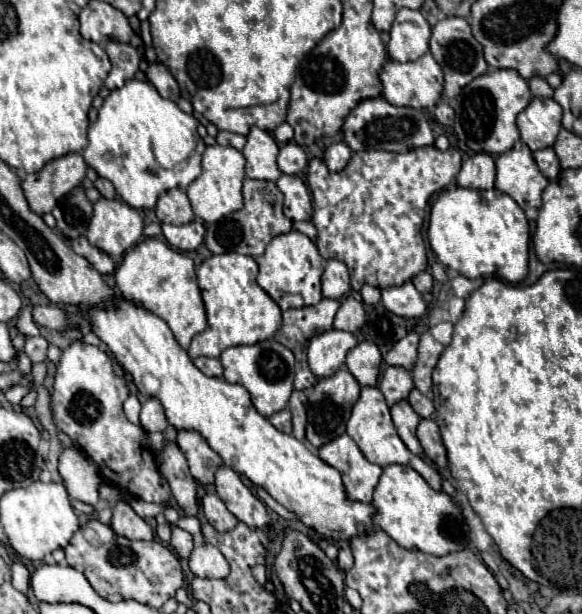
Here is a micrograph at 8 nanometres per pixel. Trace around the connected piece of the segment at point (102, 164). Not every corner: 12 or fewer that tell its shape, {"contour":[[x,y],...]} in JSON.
{"contour":[[156,87],[114,89],[86,163],[154,209],[202,172],[194,117]]}

